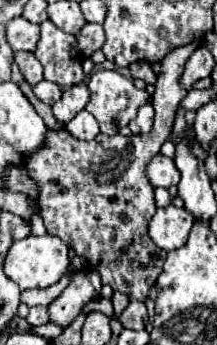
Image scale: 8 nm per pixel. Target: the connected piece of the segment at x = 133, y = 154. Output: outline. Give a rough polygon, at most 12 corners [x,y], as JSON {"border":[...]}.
{"border":[[199,40],[165,56],[153,130],[49,130],[25,168],[47,234],[145,302],[167,252],[145,168]]}

